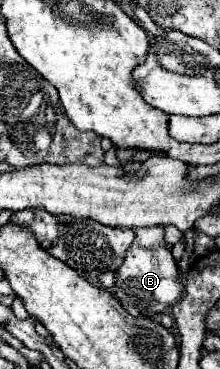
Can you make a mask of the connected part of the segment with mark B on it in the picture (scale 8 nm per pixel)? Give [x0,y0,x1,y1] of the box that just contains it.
[115,227,183,317]

